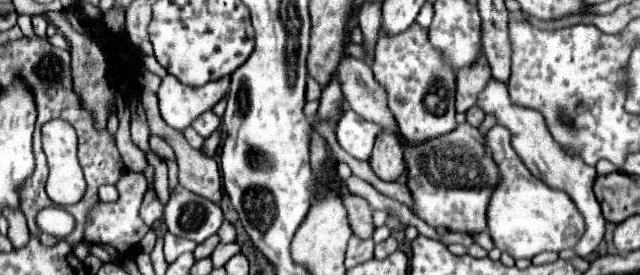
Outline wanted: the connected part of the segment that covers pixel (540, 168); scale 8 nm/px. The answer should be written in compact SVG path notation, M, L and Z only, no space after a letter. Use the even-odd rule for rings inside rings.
M489 79L487 87L479 93L477 107L481 107L483 113L487 113L487 115L495 115L497 125L503 125L503 127L507 127L511 131L511 145L513 145L513 149L517 151L521 161L527 165L527 169L535 177L543 179L553 189L565 191L571 197L571 201L575 203L575 207L579 209L579 213L583 215L583 221L585 221L585 233L577 241L573 251L577 253L577 257L583 257L583 259L587 255L591 255L593 249L601 243L603 233L605 233L605 219L601 215L599 201L593 195L595 169L587 167L585 163L579 163L579 159L571 159L571 155L563 155L563 149L559 147L559 143L555 143L551 139L551 133L547 131L547 127L543 127L543 115L539 115L533 109L515 105L509 99L505 83L499 83L497 79Z

